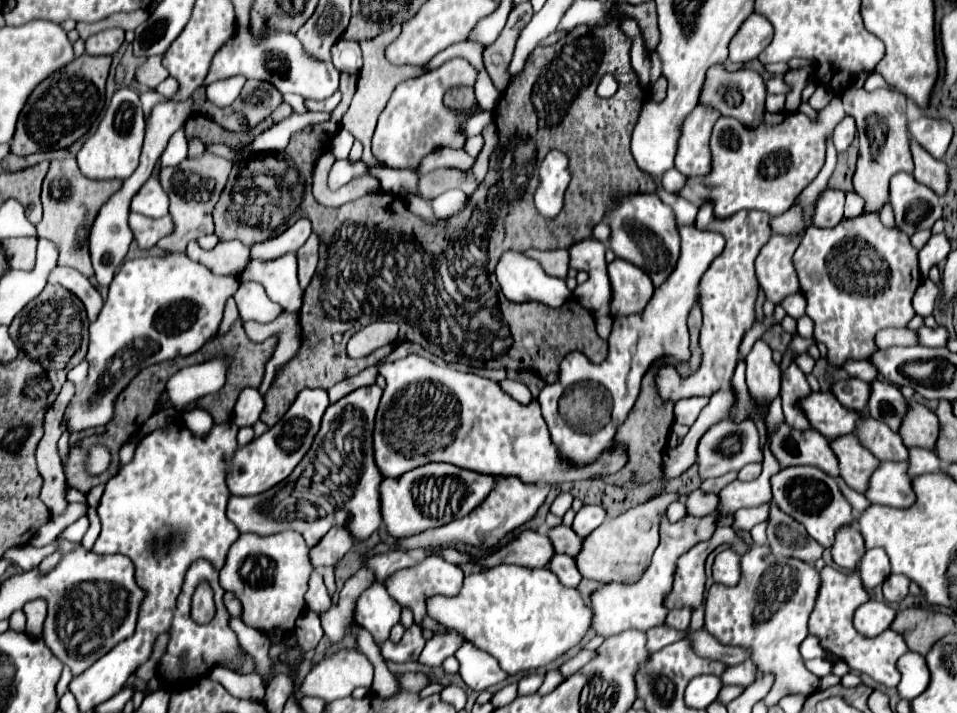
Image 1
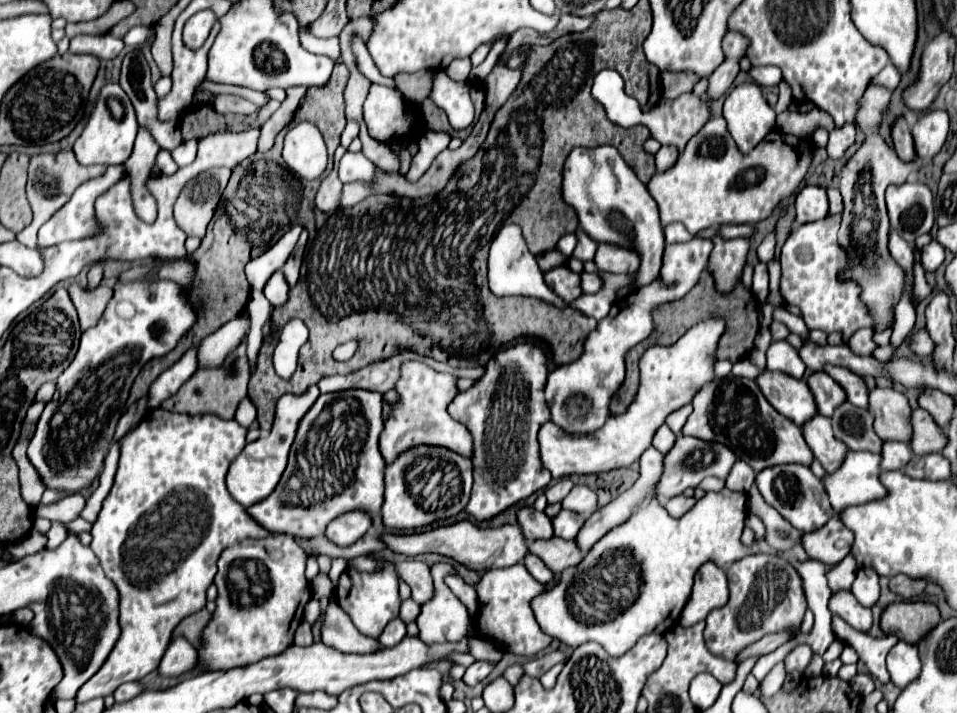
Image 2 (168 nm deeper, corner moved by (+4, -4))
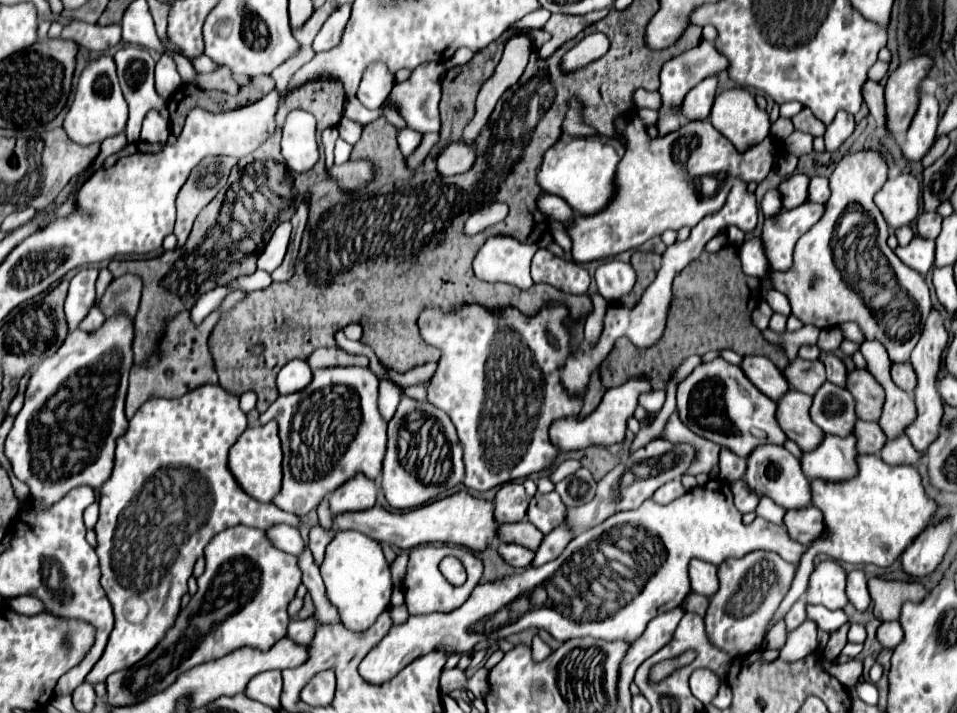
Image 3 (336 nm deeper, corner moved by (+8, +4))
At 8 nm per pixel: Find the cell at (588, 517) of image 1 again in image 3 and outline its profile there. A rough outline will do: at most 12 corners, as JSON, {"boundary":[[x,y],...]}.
{"boundary":[[556,491],[530,499],[528,521],[544,535],[566,519]]}

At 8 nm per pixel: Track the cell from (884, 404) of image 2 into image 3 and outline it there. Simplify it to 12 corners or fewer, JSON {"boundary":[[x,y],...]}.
{"boundary":[[862,369],[848,373],[848,391],[862,421],[878,421],[884,389]]}

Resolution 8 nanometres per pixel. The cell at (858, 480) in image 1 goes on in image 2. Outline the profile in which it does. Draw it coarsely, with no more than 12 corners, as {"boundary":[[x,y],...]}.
{"boundary":[[814,415],[802,435],[826,473],[848,449],[830,431],[830,417]]}

